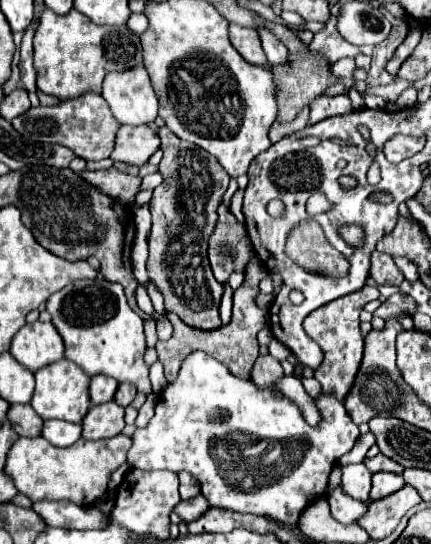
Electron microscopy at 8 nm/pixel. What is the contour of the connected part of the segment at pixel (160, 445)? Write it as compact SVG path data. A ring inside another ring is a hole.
M193 351L181 363L177 379L161 391L149 425L135 431L133 445L127 453L127 463L143 471L189 471L201 483L201 491L205 491L209 505L239 513L269 515L283 523L295 525L303 509L311 501L323 497L333 465L341 455L351 451L359 437L359 429L347 415L343 403L339 403L333 395L321 395L321 403L325 403L325 409L321 409L323 423L321 427L309 427L301 417L299 407L287 397L273 399L269 391L261 391L255 383L231 375L223 363L211 359L205 351ZM269 447L287 447L287 451L271 451Z

